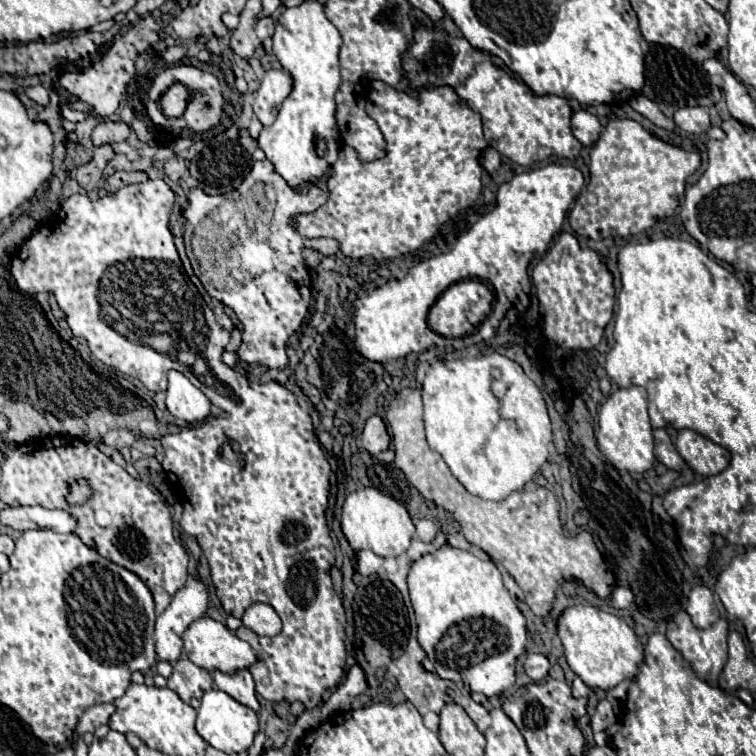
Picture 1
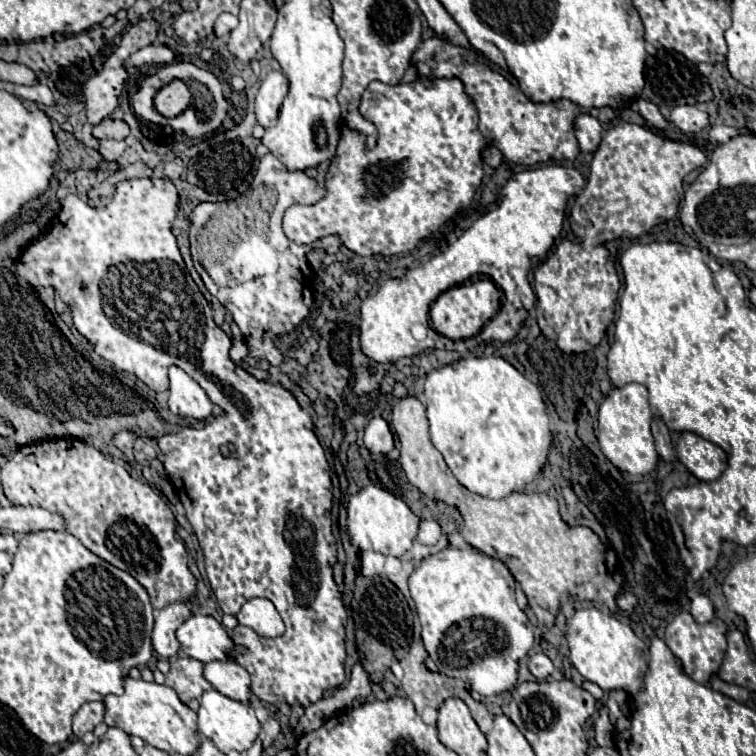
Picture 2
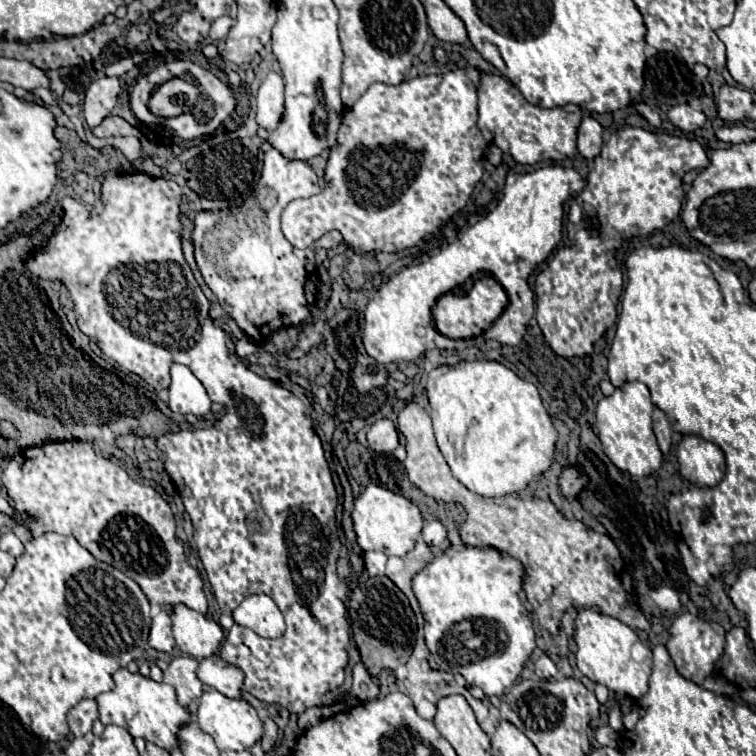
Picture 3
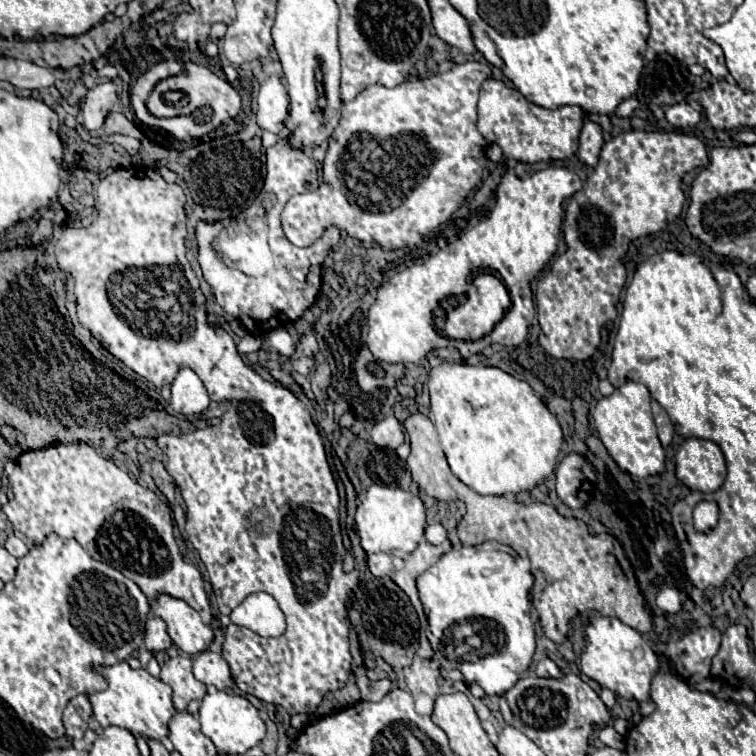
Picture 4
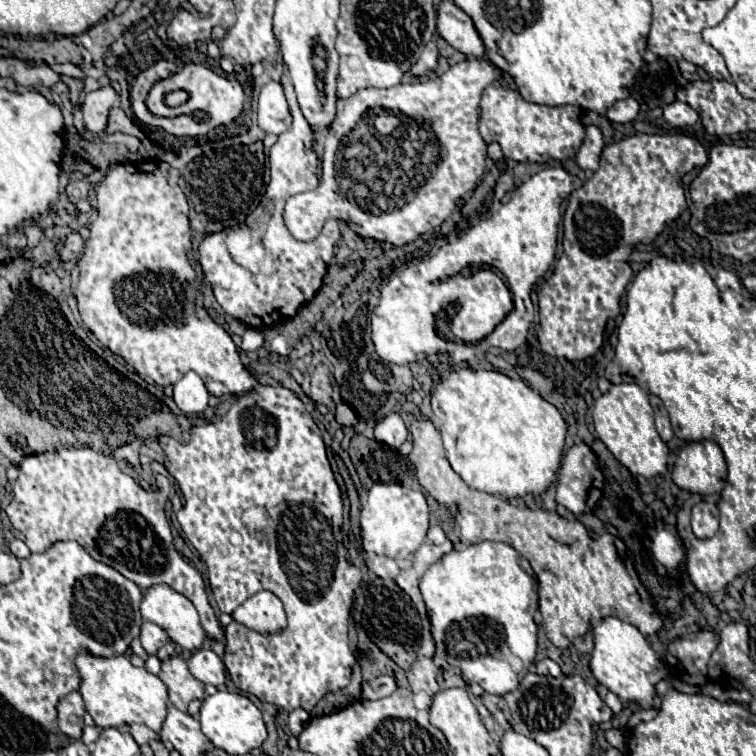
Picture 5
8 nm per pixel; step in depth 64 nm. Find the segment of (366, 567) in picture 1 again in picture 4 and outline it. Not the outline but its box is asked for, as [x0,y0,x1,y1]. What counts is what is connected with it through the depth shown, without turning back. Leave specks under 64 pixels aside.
[368,554,392,576]

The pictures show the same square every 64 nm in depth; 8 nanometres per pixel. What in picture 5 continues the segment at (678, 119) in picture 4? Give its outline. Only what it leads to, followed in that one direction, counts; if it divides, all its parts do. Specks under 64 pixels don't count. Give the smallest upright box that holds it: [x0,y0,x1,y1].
[664,100,698,128]

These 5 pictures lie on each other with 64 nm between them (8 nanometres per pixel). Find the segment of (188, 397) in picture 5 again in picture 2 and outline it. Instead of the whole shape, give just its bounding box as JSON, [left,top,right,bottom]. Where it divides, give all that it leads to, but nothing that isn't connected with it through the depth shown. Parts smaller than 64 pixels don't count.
[168,366,212,420]

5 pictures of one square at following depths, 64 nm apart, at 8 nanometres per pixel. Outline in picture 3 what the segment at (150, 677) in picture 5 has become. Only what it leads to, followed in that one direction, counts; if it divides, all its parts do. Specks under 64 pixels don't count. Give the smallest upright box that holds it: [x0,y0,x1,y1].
[96,668,190,750]

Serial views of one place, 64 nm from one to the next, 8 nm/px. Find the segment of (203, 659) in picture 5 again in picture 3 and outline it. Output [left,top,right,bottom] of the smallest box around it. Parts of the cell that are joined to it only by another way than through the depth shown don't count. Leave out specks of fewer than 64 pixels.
[196,654,244,698]

